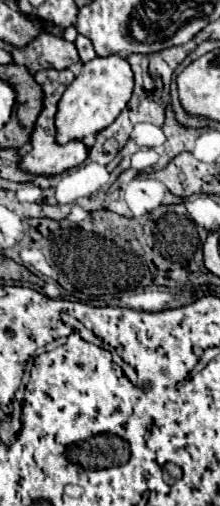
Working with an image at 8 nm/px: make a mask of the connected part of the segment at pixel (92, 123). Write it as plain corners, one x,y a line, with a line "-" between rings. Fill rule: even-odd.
121,55
95,57
89,63
83,63
79,77
67,87
57,105
55,115
57,143
63,145
71,139
85,139
87,135
103,131
125,109
125,105
131,99
131,93
133,93
133,71
129,61
123,59

